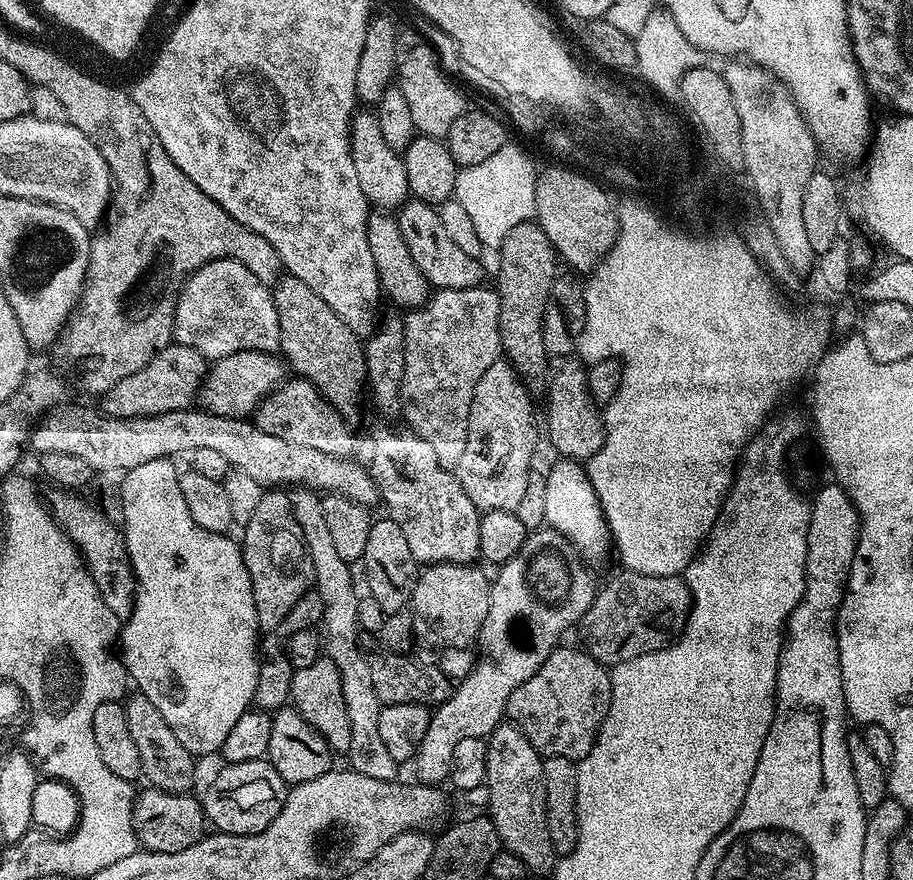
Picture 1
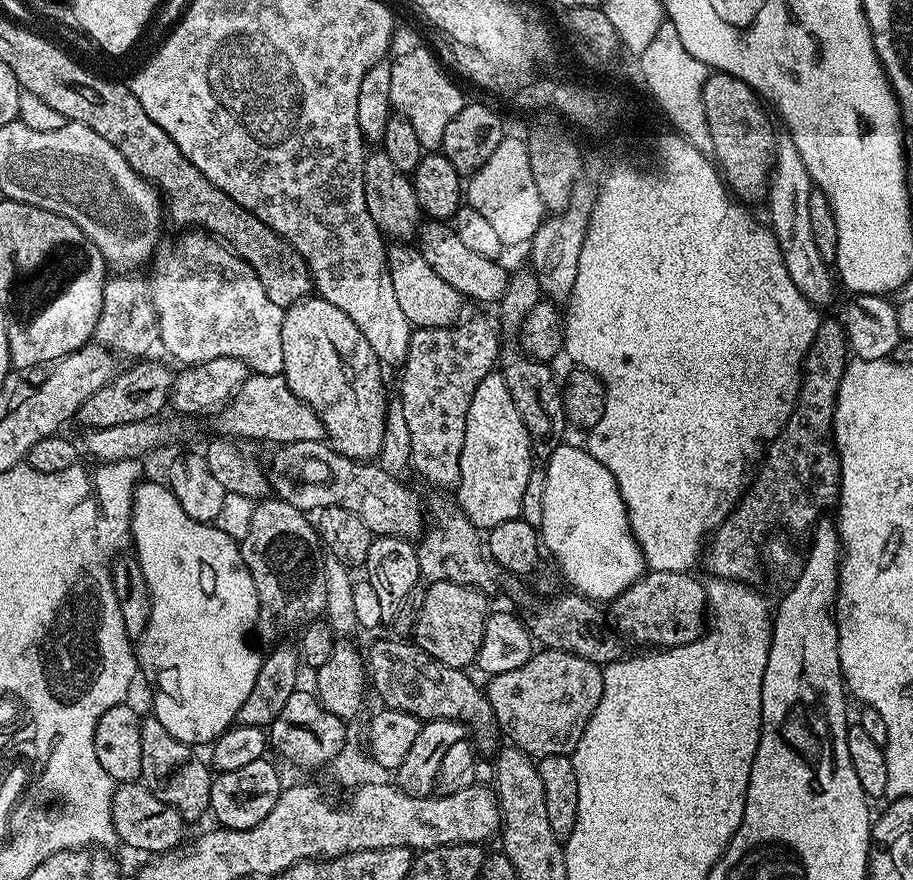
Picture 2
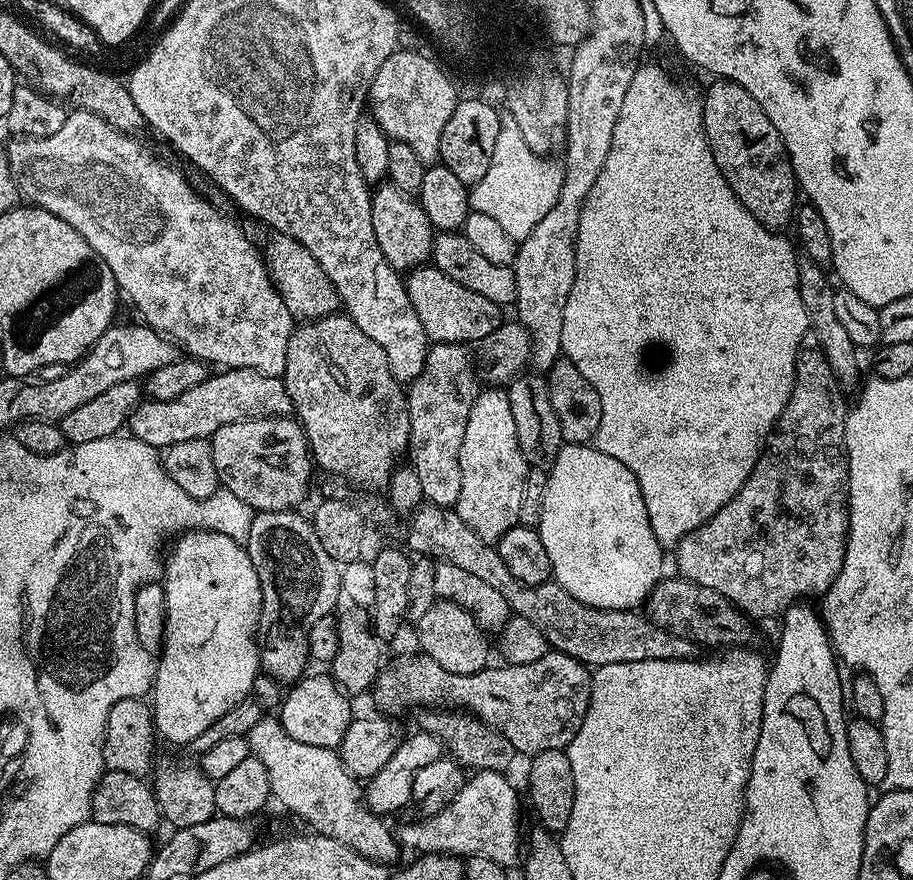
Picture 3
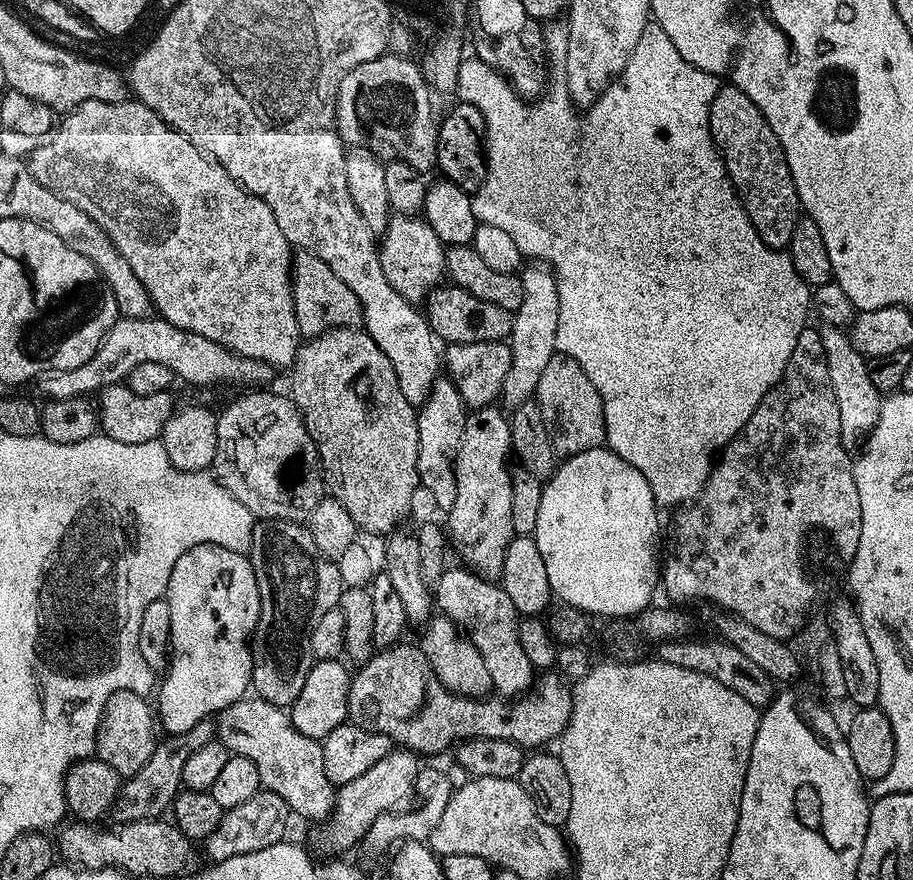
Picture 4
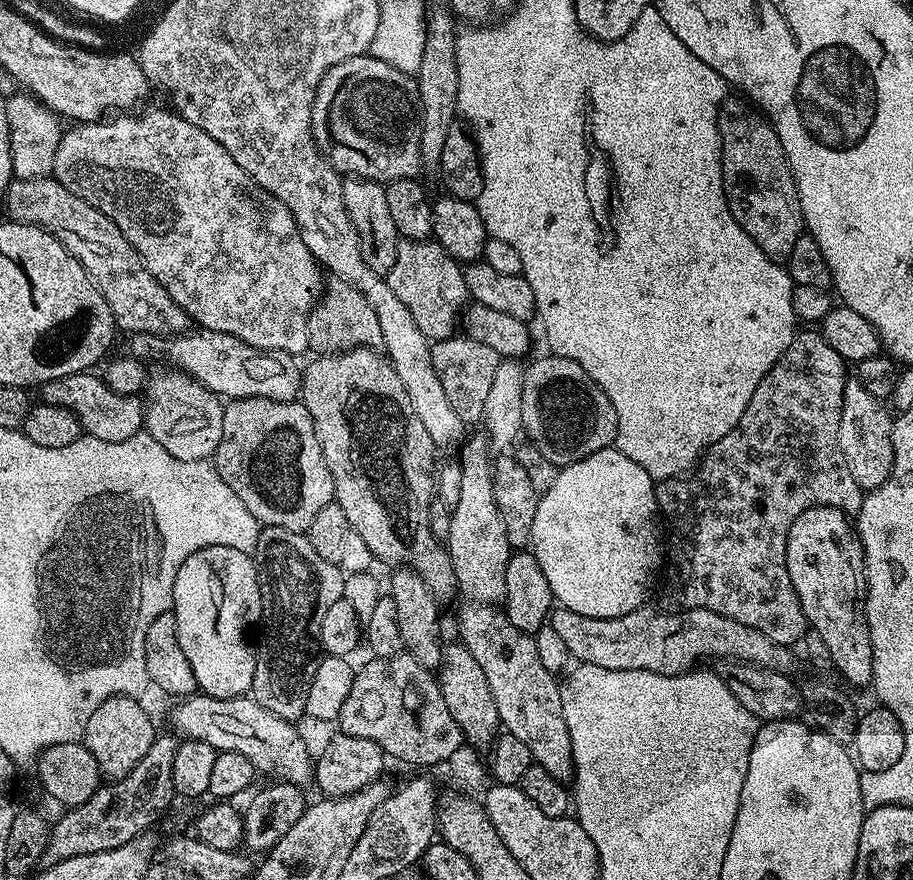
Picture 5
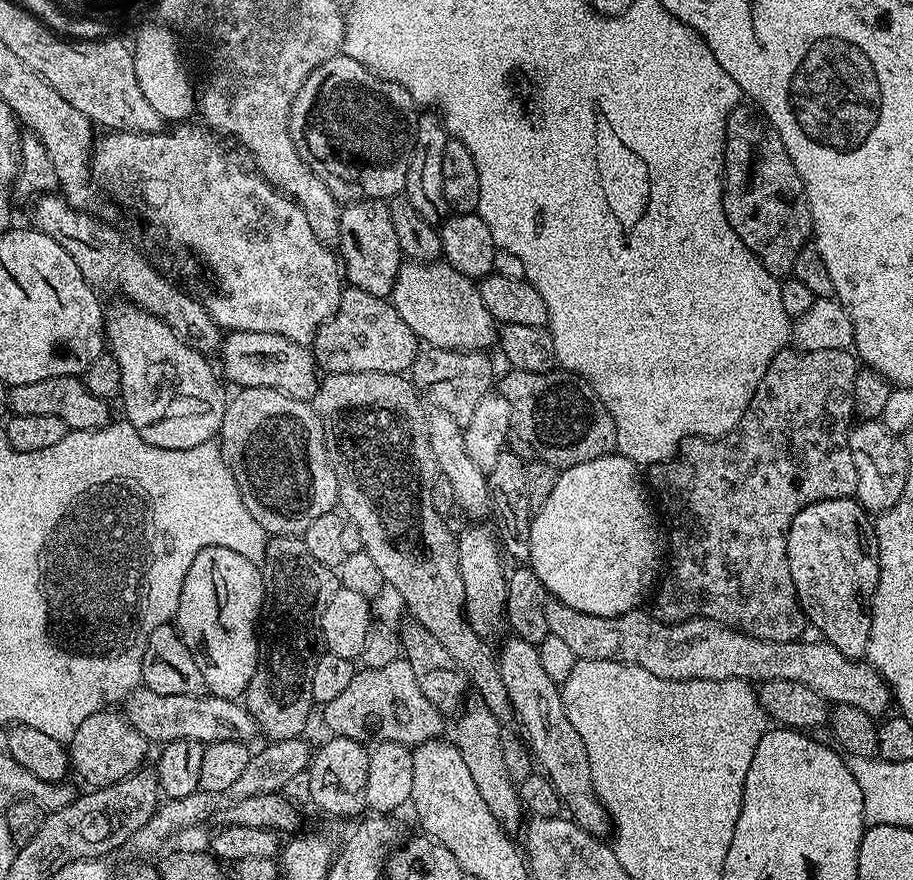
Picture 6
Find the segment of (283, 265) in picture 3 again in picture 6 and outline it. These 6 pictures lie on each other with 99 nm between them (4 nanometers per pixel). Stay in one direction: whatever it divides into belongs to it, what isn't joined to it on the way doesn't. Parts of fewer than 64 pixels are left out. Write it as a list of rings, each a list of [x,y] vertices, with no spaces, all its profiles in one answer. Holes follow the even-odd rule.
[[[351,286],[345,287],[340,293],[340,305],[331,318],[317,330],[312,339],[310,351],[316,360],[316,367],[324,374],[346,374],[347,372],[391,372],[407,373],[421,351],[421,341],[417,340],[414,330],[402,322],[391,302],[387,299],[366,294],[366,290],[358,290]]]

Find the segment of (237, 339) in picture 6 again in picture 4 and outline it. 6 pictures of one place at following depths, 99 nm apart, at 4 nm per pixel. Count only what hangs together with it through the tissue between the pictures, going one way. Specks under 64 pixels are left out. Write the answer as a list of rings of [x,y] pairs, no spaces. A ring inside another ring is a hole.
[[[153,314],[146,318],[117,318],[114,326],[110,326],[106,338],[102,338],[90,362],[82,362],[82,366],[74,366],[74,370],[45,372],[39,377],[38,385],[40,384],[48,400],[69,400],[75,396],[88,398],[111,384],[127,381],[130,370],[134,370],[134,366],[139,366],[142,362],[158,362],[162,366],[170,366],[173,377],[180,379],[181,376],[186,383],[197,384],[200,388],[207,384],[264,386],[274,376],[274,369],[268,364],[240,356],[218,342],[210,342],[210,338],[202,338],[202,334],[182,330]]]

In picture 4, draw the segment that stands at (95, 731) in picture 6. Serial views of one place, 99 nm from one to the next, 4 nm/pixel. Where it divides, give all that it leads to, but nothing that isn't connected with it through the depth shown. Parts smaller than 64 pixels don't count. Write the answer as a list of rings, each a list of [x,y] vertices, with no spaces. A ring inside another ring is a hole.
[[[118,690],[110,694],[100,716],[100,725],[96,727],[95,759],[114,766],[122,778],[137,774],[138,770],[149,761],[158,743],[158,724],[154,719],[154,708],[143,696],[134,694],[134,690]]]

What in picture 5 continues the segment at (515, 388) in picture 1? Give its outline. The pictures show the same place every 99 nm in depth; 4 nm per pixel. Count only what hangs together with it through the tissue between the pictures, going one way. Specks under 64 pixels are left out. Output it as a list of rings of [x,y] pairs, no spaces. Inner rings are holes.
[[[487,435],[471,436],[458,448],[462,490],[458,490],[458,502],[451,509],[446,547],[450,562],[454,566],[457,589],[461,593],[465,592],[469,601],[499,605],[506,594],[506,562],[514,550],[508,545],[506,526],[502,526],[502,514],[498,514],[498,502],[494,502],[493,457],[488,456],[490,445]]]

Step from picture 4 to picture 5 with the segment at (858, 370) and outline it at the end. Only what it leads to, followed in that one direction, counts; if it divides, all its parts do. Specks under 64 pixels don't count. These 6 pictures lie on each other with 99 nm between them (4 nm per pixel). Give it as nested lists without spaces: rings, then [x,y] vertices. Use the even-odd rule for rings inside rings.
[[[848,379],[842,398],[842,422],[838,426],[838,442],[850,466],[850,474],[854,474],[854,482],[858,482],[860,488],[871,490],[890,478],[894,462],[893,419],[893,413],[885,401],[874,398],[874,394],[870,394],[870,390],[866,390],[860,380]]]

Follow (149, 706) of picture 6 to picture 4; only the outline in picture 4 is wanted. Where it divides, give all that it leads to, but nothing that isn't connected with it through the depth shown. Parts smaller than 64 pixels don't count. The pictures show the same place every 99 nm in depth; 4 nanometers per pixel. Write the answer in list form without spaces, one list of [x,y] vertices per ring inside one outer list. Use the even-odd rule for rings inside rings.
[[[245,698],[231,704],[225,712],[219,713],[215,726],[220,743],[228,747],[229,753],[250,758],[250,762],[254,762],[258,770],[261,785],[278,794],[292,814],[297,817],[300,815],[304,820],[317,822],[323,822],[331,816],[336,801],[336,788],[330,782],[330,778],[326,778],[326,766],[322,766],[322,743],[299,732],[285,709],[259,698]]]

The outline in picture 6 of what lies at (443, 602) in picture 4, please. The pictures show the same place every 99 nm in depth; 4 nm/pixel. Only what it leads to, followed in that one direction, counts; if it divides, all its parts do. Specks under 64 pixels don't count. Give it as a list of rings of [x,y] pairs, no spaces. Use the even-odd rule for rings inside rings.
[[[509,635],[500,646],[498,663],[502,683],[506,686],[506,694],[510,694],[513,713],[518,720],[520,716],[523,739],[539,771],[547,776],[554,790],[558,790],[561,805],[579,828],[597,838],[607,837],[607,832],[609,835],[613,831],[612,815],[596,796],[594,782],[590,778],[590,758],[586,758],[586,745],[566,714],[566,706],[560,696],[561,685],[553,682],[550,674],[546,674],[537,645]]]

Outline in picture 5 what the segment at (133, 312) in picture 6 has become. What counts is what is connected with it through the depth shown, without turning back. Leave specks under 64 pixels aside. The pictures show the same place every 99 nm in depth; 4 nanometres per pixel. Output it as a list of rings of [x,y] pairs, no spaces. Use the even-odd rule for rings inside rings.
[[[164,366],[161,372],[153,371],[149,375],[147,385],[142,393],[143,403],[146,405],[144,410],[144,428],[149,436],[153,436],[160,443],[165,450],[170,454],[174,454],[174,458],[182,458],[183,460],[208,460],[209,457],[215,453],[218,442],[222,438],[222,418],[224,417],[224,404],[221,397],[215,396],[206,386],[202,386],[192,376],[187,376],[186,373],[181,372],[171,366]]]

